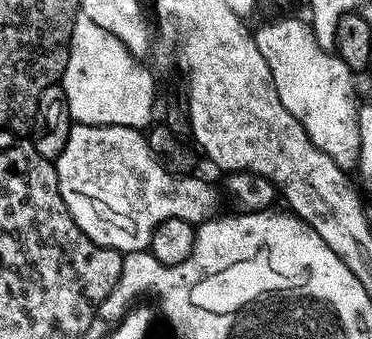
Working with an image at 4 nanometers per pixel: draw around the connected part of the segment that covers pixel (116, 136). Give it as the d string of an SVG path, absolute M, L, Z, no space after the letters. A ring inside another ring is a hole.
M72 123L69 130L68 141L65 148L61 150L61 154L54 161L55 173L57 174L57 182L61 190L61 198L65 202L65 206L69 210L69 214L73 218L73 222L77 222L77 226L87 237L93 242L97 242L106 248L115 248L121 253L142 252L148 247L150 239L153 238L154 228L159 226L161 222L165 222L169 218L181 218L185 222L198 226L205 220L212 219L216 213L215 210L215 188L211 184L206 184L203 180L198 180L198 175L175 176L169 170L165 170L165 166L161 166L161 162L157 162L157 158L151 153L151 148L147 144L147 137L138 128L130 128L129 126L113 126L112 124L77 124Z

